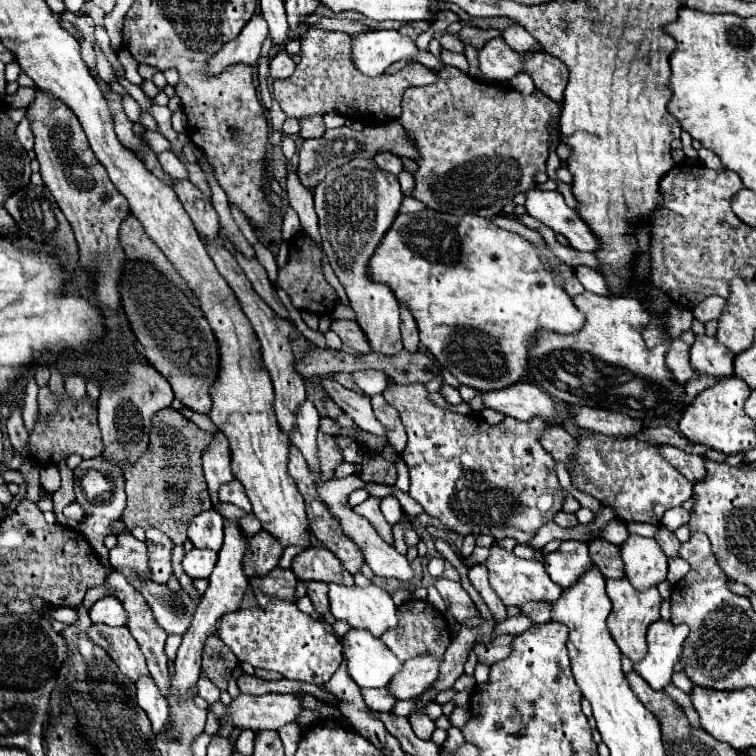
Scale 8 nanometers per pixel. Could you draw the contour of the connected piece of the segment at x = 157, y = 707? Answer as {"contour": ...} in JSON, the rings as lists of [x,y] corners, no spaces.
{"contour":[[[151,676],[147,680],[139,680],[137,684],[137,704],[147,712],[151,720],[151,730],[155,736],[161,736],[167,732],[169,726],[169,704],[159,694],[159,688],[155,688],[155,682]]]}

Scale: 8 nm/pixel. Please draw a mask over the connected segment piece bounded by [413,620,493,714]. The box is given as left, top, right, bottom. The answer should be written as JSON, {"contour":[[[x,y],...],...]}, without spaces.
{"contour":[[[483,620],[483,624],[481,624],[479,628],[473,628],[473,630],[461,628],[461,630],[459,630],[459,634],[455,636],[455,640],[451,642],[451,646],[447,648],[447,652],[445,652],[445,656],[443,656],[443,662],[441,662],[439,676],[437,676],[435,684],[433,684],[427,692],[423,692],[423,694],[419,696],[419,702],[417,702],[417,706],[413,708],[415,714],[425,714],[425,706],[427,706],[429,702],[433,702],[439,692],[453,688],[455,680],[463,674],[463,664],[465,664],[465,660],[467,660],[469,648],[475,646],[475,638],[477,638],[479,634],[487,636],[487,634],[491,634],[491,632],[493,632],[493,624],[487,622],[487,620]]]}

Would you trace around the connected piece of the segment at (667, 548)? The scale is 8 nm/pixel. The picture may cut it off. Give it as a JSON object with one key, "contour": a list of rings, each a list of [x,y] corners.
{"contour":[[[659,526],[653,538],[655,538],[657,544],[663,548],[665,556],[669,556],[669,558],[675,558],[675,556],[677,556],[677,550],[679,550],[679,544],[681,544],[681,542],[679,542],[679,540],[675,538],[675,534],[669,532],[665,526]]]}

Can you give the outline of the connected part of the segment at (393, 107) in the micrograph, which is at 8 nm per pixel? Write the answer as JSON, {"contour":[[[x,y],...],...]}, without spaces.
{"contour":[[[309,28],[307,36],[301,40],[301,62],[295,68],[295,74],[287,80],[273,82],[273,98],[279,102],[281,110],[289,118],[307,118],[323,116],[337,110],[345,118],[355,118],[359,122],[383,124],[391,122],[401,112],[401,96],[409,86],[433,84],[435,72],[423,64],[411,64],[393,76],[363,76],[351,64],[351,36],[345,32],[329,32],[319,28]]]}

